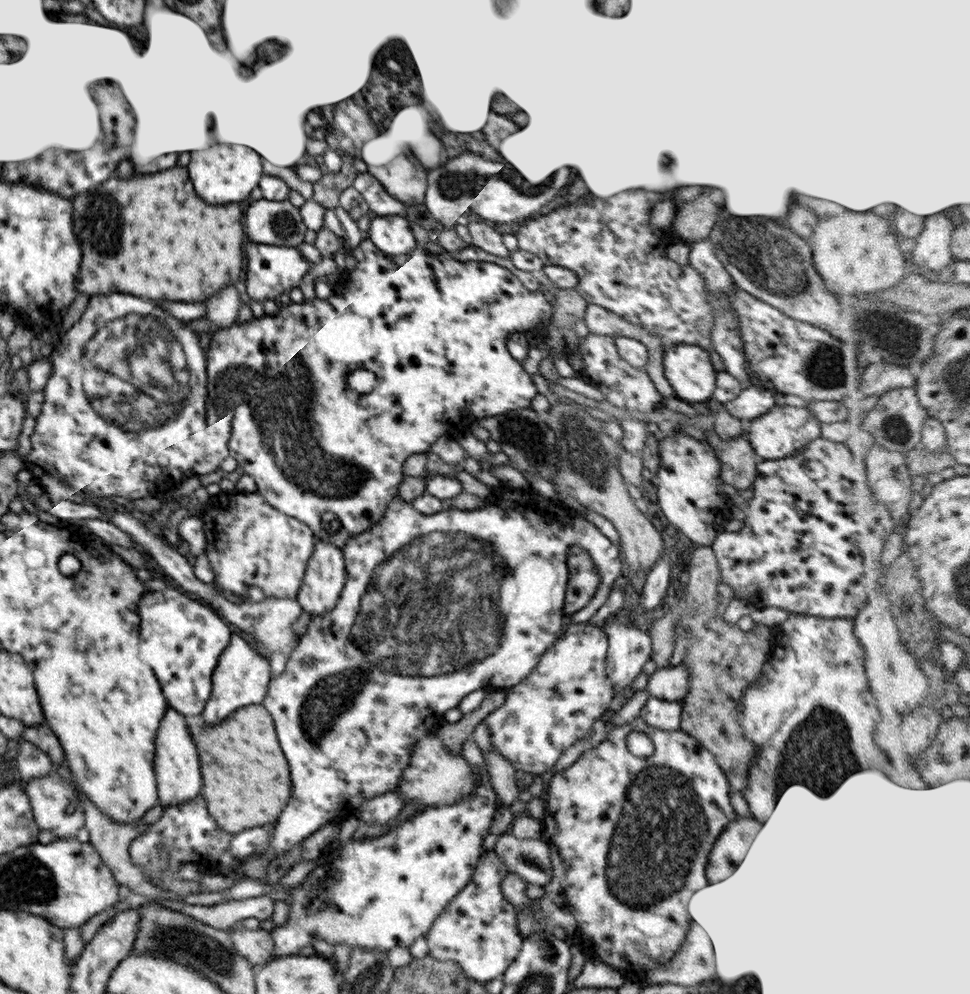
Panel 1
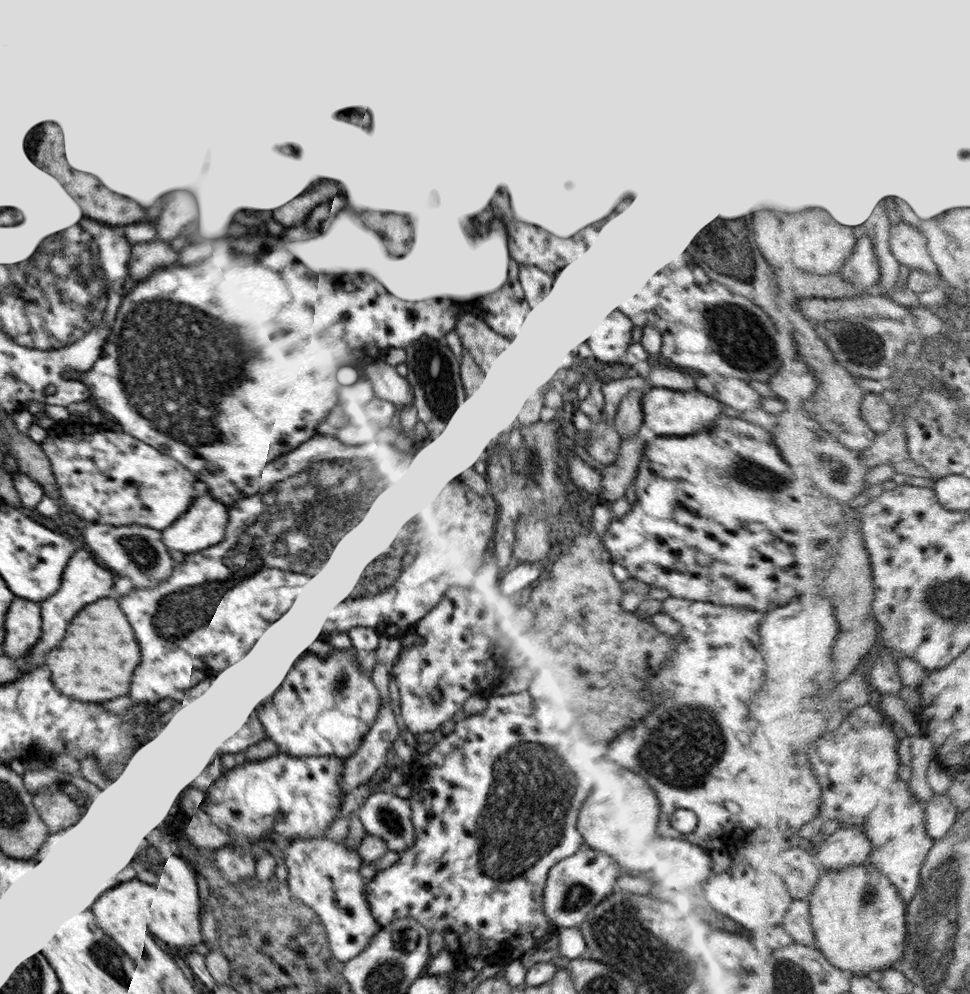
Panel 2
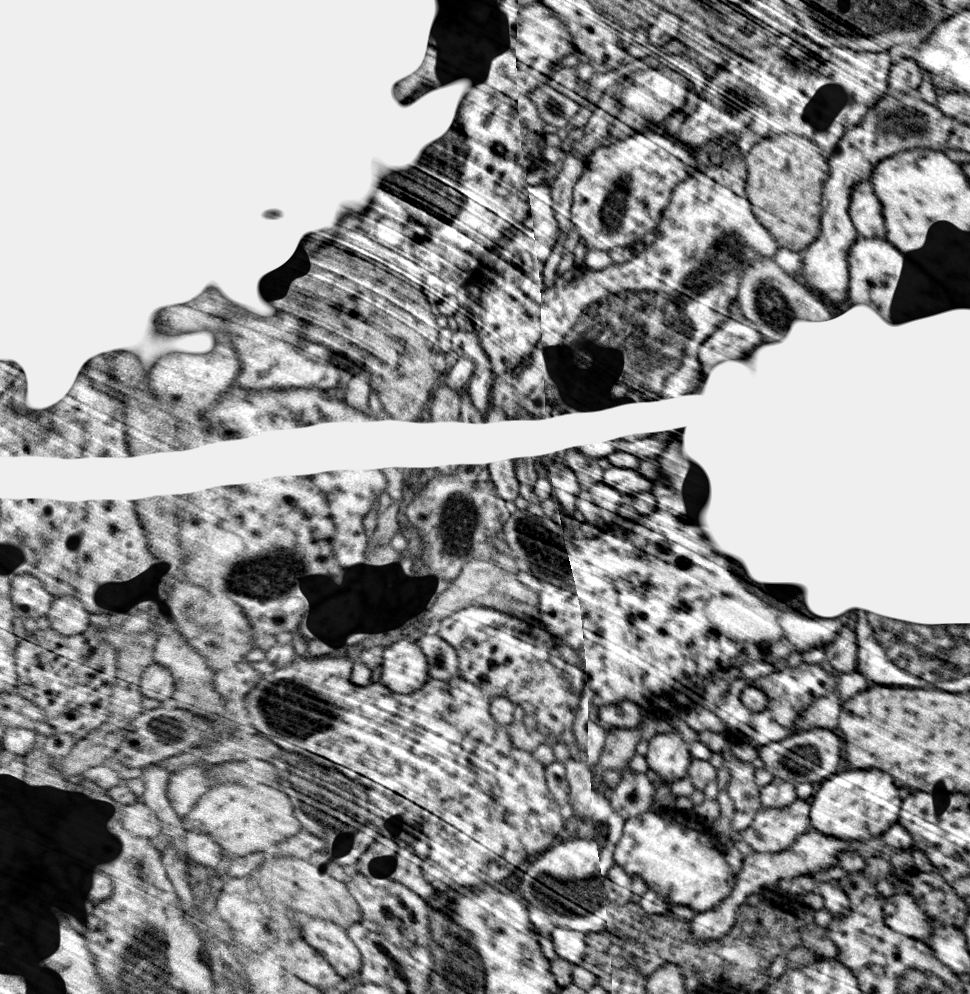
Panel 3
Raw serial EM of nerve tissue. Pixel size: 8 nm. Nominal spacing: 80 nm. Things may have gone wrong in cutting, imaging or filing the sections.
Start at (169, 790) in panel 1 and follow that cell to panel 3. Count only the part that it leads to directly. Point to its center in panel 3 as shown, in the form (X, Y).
(866, 218)

